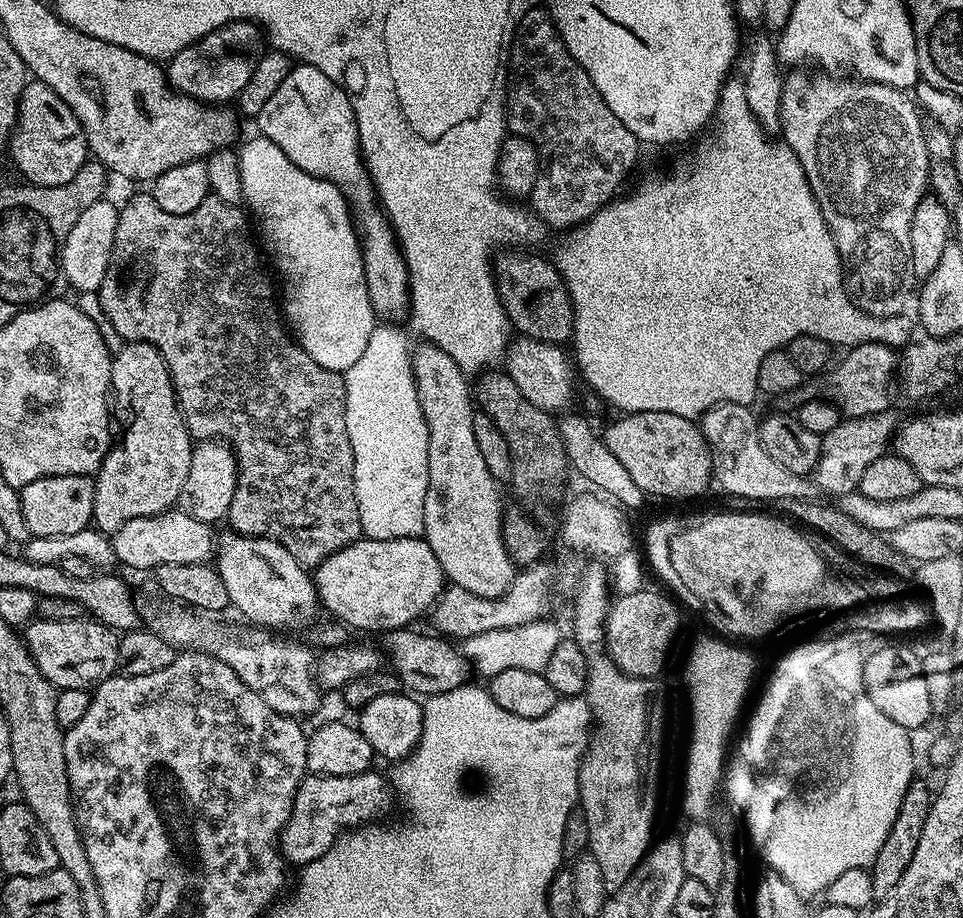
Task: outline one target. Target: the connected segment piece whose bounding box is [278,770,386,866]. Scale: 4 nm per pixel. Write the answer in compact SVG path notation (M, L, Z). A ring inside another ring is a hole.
M376 770L359 772L357 776L318 776L308 774L296 785L296 792L292 796L291 815L284 823L278 837L278 851L289 865L303 866L309 864L314 858L318 858L324 851L332 845L341 830L355 825L357 822L364 822L368 816L380 804L380 799L386 792L386 784L380 781L380 776Z

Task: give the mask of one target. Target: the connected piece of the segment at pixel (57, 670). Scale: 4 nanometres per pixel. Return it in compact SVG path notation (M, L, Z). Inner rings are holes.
M85 618L70 622L33 619L23 629L24 645L34 658L38 670L56 689L91 689L117 671L119 662L119 639L113 629L98 620Z

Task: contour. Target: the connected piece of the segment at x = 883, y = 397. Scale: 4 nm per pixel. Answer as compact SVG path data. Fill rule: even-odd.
M857 344L845 352L848 353L841 358L840 365L827 373L827 399L848 418L889 411L888 391L894 388L894 373L898 368L897 353L887 344Z

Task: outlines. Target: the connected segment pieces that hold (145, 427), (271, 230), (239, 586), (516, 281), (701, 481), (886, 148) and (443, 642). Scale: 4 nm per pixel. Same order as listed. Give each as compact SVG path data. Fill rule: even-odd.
M133 340L123 347L112 358L110 389L110 412L118 425L118 439L108 449L106 458L100 463L99 472L94 476L92 518L95 527L105 534L117 532L134 518L158 516L171 509L182 490L182 482L186 482L186 474L190 474L190 458L194 447L162 354L147 340Z
M259 134L253 136L253 140L246 141L244 148L239 149L243 203L254 220L254 215L256 215L256 220L260 223L260 232L264 235L264 244L268 247L268 252L272 255L277 270L280 271L280 280L284 283L283 319L286 321L287 327L294 333L296 343L302 346L302 350L306 350L306 354L310 354L310 358L314 358L314 362L318 362L318 366L331 372L343 374L350 366L354 366L354 362L358 362L358 358L362 356L362 350L366 350L366 342L370 342L370 334L378 326L377 314L372 309L372 303L366 290L366 278L364 277L362 254L360 253L360 237L356 231L348 199L340 192L338 185L330 183L329 180L318 178L314 174L306 174L306 170L298 170L298 166L294 166L294 162L290 162L290 158L286 158L286 154L282 154L282 150L274 142L270 142Z
M225 530L219 533L214 544L214 567L226 584L226 594L229 605L237 608L248 620L256 624L266 624L272 628L288 628L291 624L307 625L313 619L316 608L318 612L318 597L313 579L306 573L305 565L300 564L277 540L243 536L240 532Z
M505 251L494 262L497 292L508 315L508 323L521 336L557 346L567 345L572 338L572 304L560 272L549 259L546 261L522 252L525 251Z
M669 411L632 412L618 418L602 432L602 439L645 495L690 500L711 486L713 455L693 419Z
M822 74L813 80L807 80L804 76L792 76L783 81L780 89L780 123L779 135L783 143L802 162L806 178L810 182L810 190L814 190L814 198L822 210L822 218L826 218L826 226L834 238L836 254L840 258L840 267L844 278L844 287L848 289L848 295L856 301L857 306L863 312L869 312L872 316L892 316L901 311L899 292L904 288L904 279L910 276L911 260L911 219L914 218L916 204L926 195L928 182L928 155L926 154L926 140L922 127L922 116L914 103L913 97L907 91L891 88L886 84L876 84L873 80L848 78L852 80L839 80L839 75Z
M411 627L394 628L391 631L385 631L382 636L384 638L383 655L387 663L388 660L392 663L389 664L391 671L395 672L401 685L409 693L427 698L455 688L463 688L469 683L470 665L463 651L455 643L449 642L440 634L427 636L424 632L412 631Z

